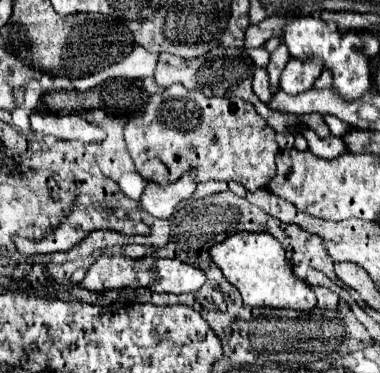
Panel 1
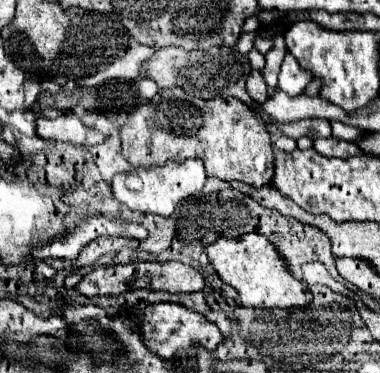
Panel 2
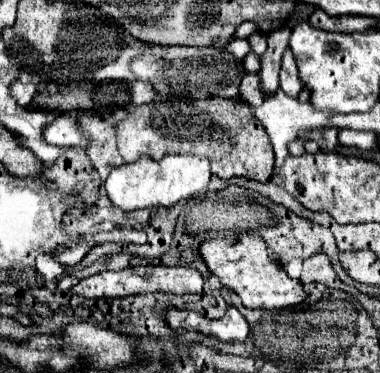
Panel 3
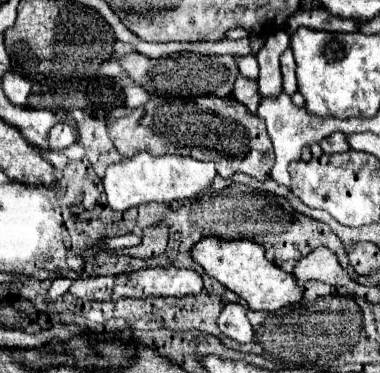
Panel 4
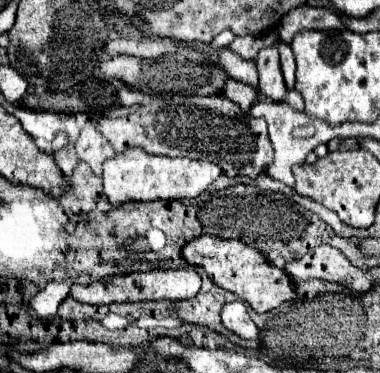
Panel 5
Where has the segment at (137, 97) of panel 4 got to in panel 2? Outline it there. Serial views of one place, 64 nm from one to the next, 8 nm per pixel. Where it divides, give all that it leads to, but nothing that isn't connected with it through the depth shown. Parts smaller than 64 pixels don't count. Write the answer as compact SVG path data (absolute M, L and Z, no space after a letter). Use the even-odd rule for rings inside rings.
M142 78L142 80L138 80L138 90L140 90L140 98L150 100L154 94L158 94L160 88L156 86L154 80L150 80L150 78Z

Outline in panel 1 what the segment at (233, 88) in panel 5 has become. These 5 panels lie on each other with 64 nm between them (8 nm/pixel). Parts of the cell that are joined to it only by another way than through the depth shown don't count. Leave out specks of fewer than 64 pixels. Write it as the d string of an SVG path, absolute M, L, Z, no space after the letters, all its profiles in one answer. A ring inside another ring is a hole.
M258 68L256 74L254 74L254 82L252 82L252 88L256 92L256 96L262 100L262 102L268 102L272 98L272 92L270 92L270 82L268 82L268 74L264 68Z

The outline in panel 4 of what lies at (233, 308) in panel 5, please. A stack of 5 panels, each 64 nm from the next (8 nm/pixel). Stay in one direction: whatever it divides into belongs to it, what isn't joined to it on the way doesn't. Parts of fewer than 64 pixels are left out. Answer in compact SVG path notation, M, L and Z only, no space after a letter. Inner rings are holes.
M226 304L222 314L216 320L220 332L240 344L246 344L252 340L254 330L246 318L246 310L240 304Z

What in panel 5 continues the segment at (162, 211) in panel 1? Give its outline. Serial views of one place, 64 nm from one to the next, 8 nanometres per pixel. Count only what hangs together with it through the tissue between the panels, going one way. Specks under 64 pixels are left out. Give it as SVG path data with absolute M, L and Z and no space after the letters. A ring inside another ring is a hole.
M132 148L118 154L104 164L104 192L112 204L124 204L128 200L150 202L150 200L180 200L196 198L204 192L218 176L222 174L218 164L208 160L190 160L190 158L168 158L154 156L142 148Z

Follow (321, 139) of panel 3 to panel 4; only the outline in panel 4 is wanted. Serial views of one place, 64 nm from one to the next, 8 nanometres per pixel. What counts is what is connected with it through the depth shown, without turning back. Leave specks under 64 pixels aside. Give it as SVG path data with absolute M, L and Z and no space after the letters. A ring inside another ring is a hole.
M334 132L328 136L328 140L320 142L322 152L346 152L348 144L346 144L346 136L342 132Z

